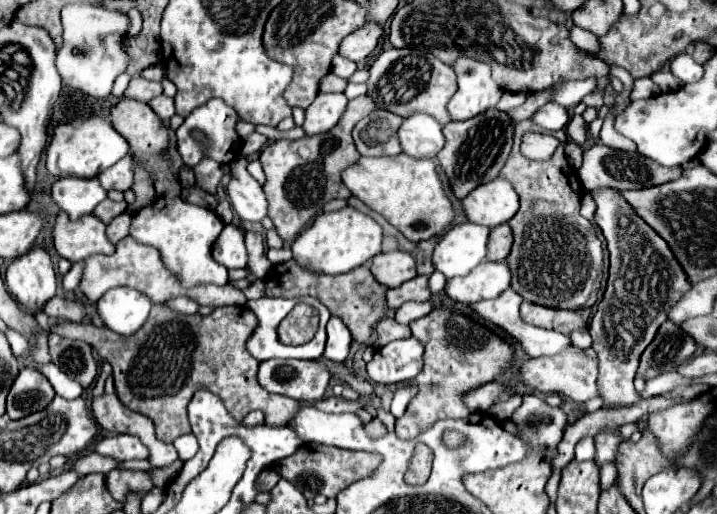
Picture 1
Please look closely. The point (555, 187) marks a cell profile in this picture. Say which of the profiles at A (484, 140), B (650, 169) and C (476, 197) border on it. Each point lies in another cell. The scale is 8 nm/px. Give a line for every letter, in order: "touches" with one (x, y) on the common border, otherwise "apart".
A: touches (511, 148)
B: touches (579, 180)
C: touches (515, 191)

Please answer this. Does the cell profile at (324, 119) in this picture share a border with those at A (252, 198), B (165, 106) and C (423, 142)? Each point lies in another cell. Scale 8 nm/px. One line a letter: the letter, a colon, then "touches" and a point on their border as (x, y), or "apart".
A: apart
B: apart
C: apart

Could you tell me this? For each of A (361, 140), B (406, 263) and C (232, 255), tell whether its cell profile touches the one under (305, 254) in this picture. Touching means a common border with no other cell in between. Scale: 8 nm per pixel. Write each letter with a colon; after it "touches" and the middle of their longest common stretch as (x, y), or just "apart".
A: apart
B: touches (373, 257)
C: apart

